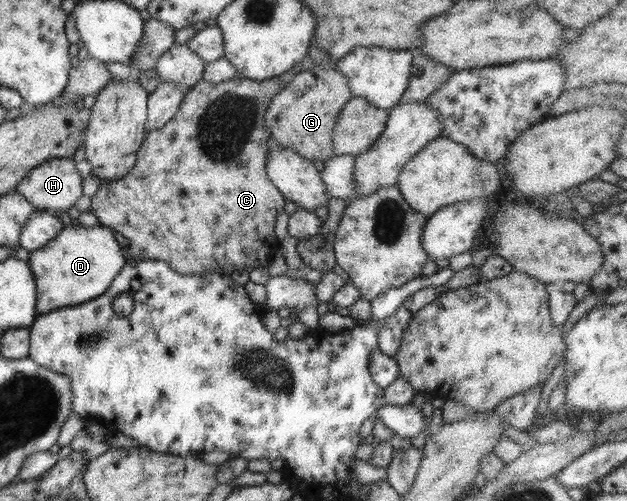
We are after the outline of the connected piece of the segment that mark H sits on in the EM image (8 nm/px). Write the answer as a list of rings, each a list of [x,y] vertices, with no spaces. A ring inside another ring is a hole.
[[[49,158],[41,165],[34,167],[18,183],[16,190],[37,210],[48,210],[60,213],[71,209],[82,195],[82,181],[79,170],[75,168],[74,158]]]

